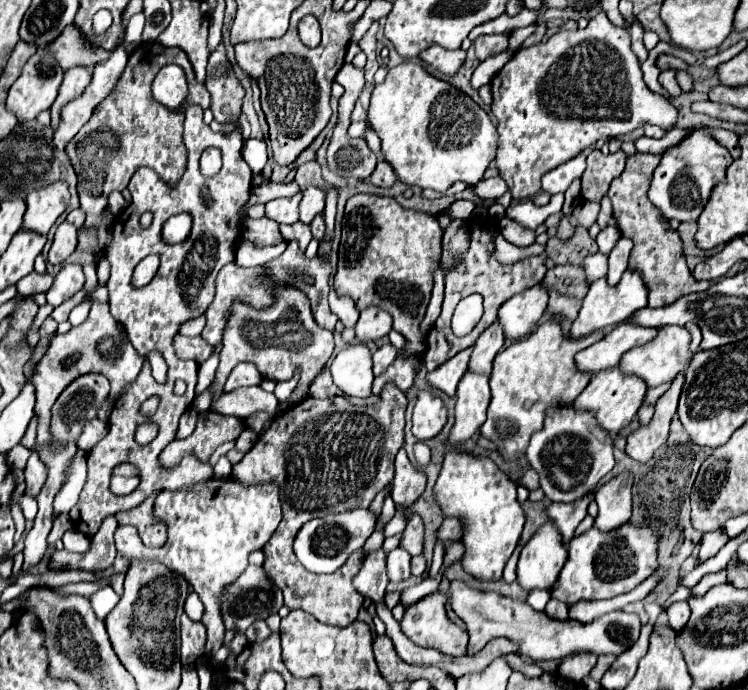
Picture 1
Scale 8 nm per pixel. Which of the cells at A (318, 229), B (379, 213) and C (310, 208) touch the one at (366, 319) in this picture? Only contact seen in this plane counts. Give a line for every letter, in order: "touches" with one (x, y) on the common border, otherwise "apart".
A: apart
B: touches (383, 309)
C: apart

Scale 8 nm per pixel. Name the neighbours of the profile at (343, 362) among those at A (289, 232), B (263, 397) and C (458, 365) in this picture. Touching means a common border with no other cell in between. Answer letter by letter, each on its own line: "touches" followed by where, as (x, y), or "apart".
A: apart
B: apart
C: apart

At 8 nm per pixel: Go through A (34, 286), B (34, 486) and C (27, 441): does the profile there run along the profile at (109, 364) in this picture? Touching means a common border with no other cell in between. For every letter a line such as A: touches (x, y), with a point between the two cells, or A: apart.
A: apart
B: touches (46, 470)
C: touches (36, 432)

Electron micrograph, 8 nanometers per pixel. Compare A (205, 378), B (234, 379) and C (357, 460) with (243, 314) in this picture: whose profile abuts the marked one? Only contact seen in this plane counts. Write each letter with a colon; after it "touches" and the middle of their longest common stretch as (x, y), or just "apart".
A: touches (216, 369)
B: touches (236, 365)
C: touches (293, 406)

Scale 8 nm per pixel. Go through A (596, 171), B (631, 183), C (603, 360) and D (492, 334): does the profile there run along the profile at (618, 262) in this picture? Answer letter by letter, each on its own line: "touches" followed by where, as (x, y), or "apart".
A: apart
B: touches (631, 248)
C: apart
D: apart

